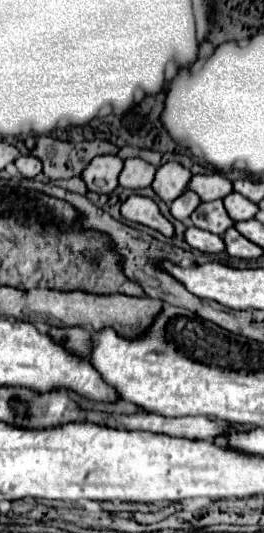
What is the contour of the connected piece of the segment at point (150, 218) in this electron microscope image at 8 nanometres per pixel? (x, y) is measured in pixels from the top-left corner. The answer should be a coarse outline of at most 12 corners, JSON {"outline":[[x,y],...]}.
{"outline":[[129,196],[121,216],[169,238],[173,224],[151,198]]}

